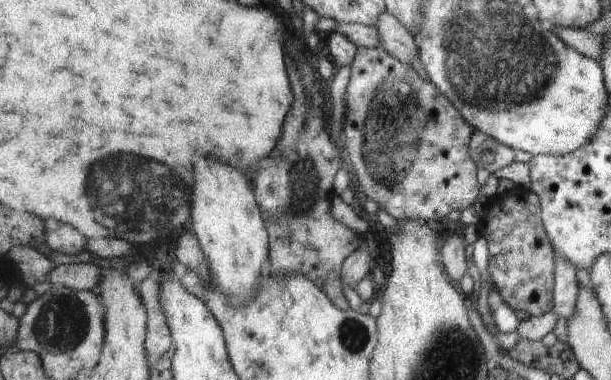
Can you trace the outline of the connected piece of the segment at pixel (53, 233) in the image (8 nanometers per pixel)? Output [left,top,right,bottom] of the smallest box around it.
[46,219,88,256]

